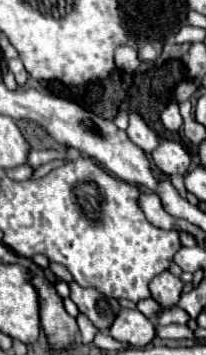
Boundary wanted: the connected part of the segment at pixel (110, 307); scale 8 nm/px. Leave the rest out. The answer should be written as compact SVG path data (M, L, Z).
M76 281L70 283L70 299L100 331L106 331L120 311L120 305L114 297L106 297L94 287L80 287Z

